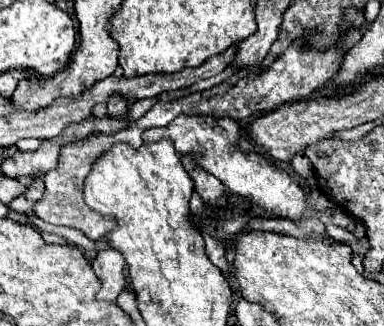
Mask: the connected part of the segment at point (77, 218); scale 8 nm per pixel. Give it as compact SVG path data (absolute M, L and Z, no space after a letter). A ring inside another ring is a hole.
M127 128L117 132L117 134L89 134L87 138L83 140L75 140L71 144L65 144L61 146L61 154L59 154L59 164L55 170L51 172L45 172L45 192L43 196L37 200L37 204L33 206L33 214L37 218L41 218L43 222L47 224L57 224L57 226L69 226L69 228L75 228L75 230L81 230L87 238L91 240L99 240L103 238L103 234L107 234L109 230L115 228L115 220L113 218L105 218L105 216L99 216L95 214L87 204L85 204L85 198L83 198L83 180L85 176L89 174L89 168L93 164L93 160L97 156L101 156L105 150L109 150L113 144L117 142L129 142L131 146L141 146L141 138L137 136L127 136Z

